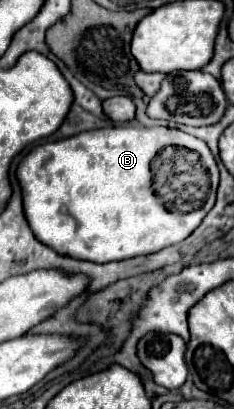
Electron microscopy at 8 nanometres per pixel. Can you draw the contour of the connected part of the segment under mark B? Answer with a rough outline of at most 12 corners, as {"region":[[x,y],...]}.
{"region":[[164,126],[38,144],[16,176],[38,240],[100,264],[182,242],[210,148]]}

